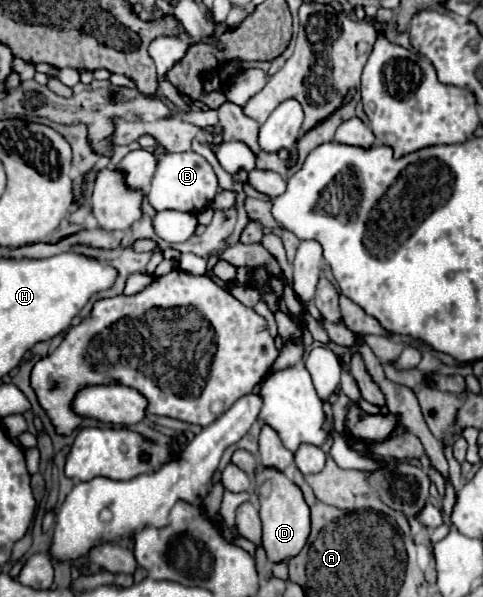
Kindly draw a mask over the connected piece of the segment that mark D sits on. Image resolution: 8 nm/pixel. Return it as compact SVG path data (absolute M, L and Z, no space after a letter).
M260 468L256 472L256 496L260 504L262 542L270 562L280 562L296 556L310 534L310 512L302 498L302 490L276 468Z

